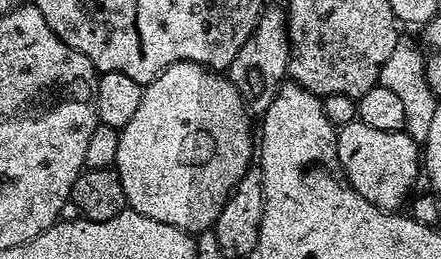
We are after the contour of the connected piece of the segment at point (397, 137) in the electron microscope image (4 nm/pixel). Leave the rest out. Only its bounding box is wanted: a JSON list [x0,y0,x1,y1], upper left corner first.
[337,121,423,212]

